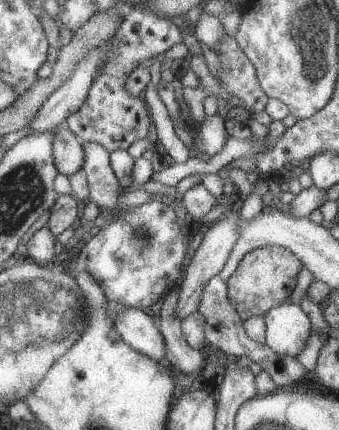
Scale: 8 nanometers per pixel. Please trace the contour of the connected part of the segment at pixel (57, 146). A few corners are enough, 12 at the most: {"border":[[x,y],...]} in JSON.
{"border":[[64,124],[54,129],[51,155],[58,173],[82,168],[83,149]]}

